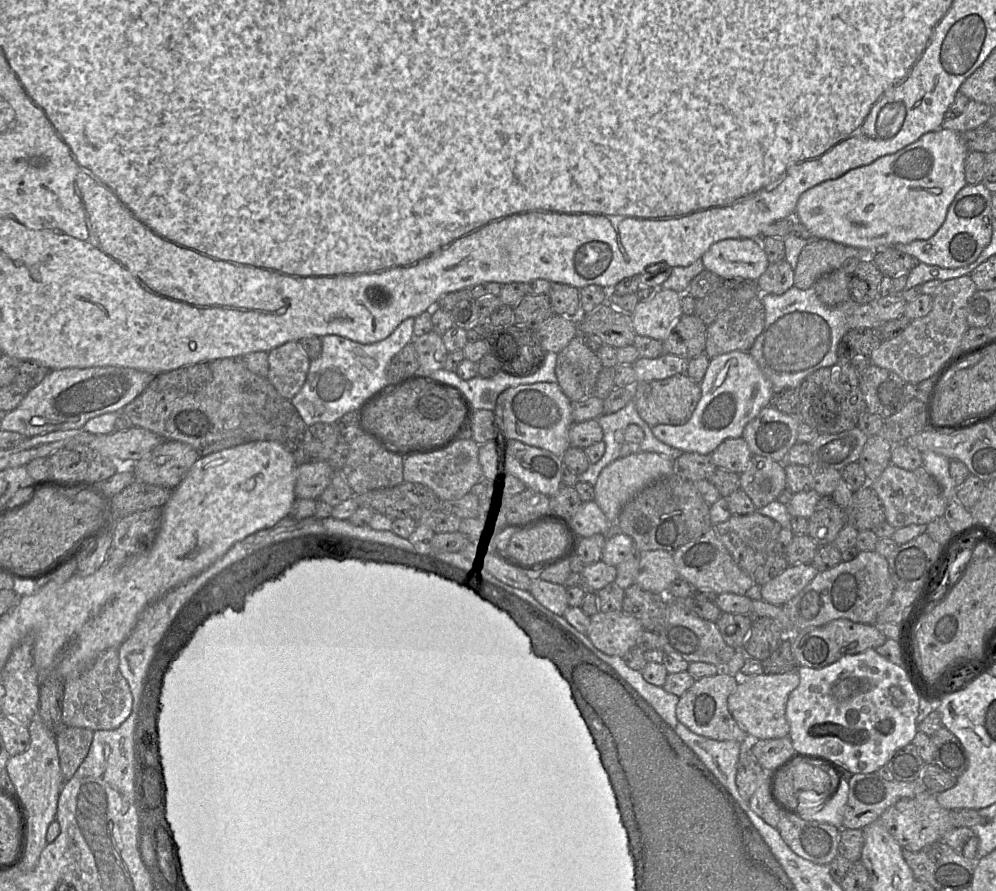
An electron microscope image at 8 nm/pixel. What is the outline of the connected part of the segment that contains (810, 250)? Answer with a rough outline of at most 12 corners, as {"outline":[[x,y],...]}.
{"outline":[[810,239],[794,269],[794,287],[806,290],[849,258],[871,260],[865,250]]}

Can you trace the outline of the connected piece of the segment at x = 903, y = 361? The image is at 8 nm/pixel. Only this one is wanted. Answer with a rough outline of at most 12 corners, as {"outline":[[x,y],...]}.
{"outline":[[967,275],[943,281],[930,312],[884,340],[870,363],[915,385],[966,350]]}

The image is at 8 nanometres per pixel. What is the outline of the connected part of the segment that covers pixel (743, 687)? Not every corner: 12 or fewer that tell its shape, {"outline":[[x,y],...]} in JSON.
{"outline":[[797,671],[740,678],[728,709],[749,740],[789,736]]}

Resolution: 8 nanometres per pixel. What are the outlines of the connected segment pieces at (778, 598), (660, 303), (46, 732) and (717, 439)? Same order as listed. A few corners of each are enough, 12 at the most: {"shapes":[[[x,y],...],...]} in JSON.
{"shapes":[[[788,566],[760,587],[762,599],[783,607],[818,573]],[[661,289],[630,315],[636,335],[664,341],[682,295]],[[36,714],[6,770],[28,813],[20,867],[48,844],[65,780],[54,734]],[[749,352],[710,359],[686,424],[659,441],[711,455],[774,394]]]}

